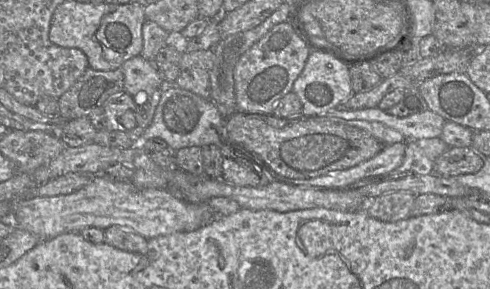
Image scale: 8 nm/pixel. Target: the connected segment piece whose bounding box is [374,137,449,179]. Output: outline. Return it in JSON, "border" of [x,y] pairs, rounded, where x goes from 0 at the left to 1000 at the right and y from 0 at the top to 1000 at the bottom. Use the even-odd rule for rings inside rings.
{"border":[[[898,474],[831,484],[820,567],[790,606],[763,619],[814,619],[880,602],[890,550],[914,512]]]}

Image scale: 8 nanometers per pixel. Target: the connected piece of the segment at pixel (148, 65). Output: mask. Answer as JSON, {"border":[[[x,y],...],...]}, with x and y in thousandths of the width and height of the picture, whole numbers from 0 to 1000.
{"border":[[[280,190],[255,211],[245,232],[253,263],[253,315],[267,332],[290,325],[306,329],[318,308],[331,311],[337,284],[312,211]]]}

